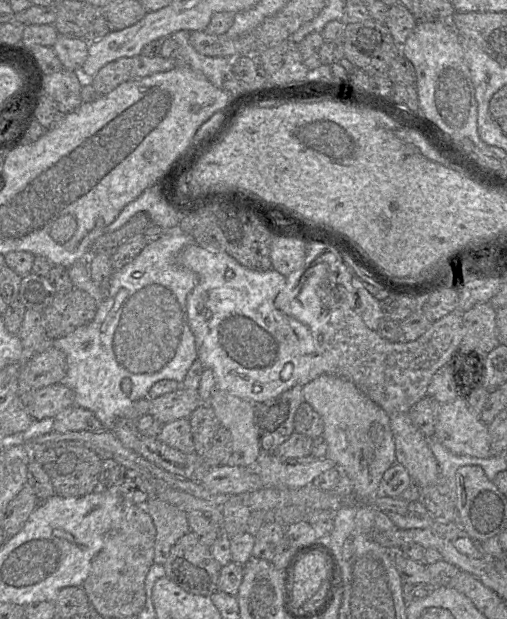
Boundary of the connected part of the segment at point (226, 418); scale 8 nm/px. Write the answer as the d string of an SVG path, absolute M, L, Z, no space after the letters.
M219 388L214 389L208 403L220 425L231 434L230 464L254 467L262 456L258 431L254 423L254 404L257 403L243 400Z

